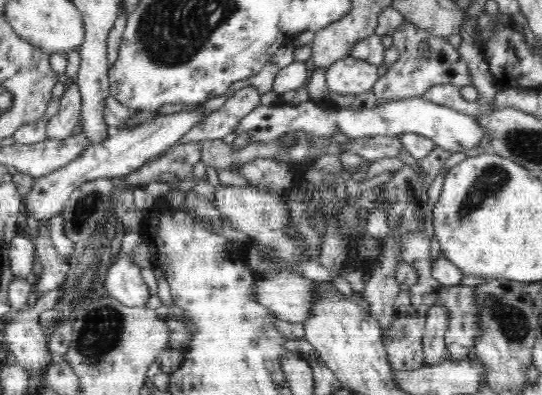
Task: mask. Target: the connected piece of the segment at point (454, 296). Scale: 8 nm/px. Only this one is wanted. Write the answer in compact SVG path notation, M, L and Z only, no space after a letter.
M462 284L442 286L438 293L438 303L448 313L444 340L449 359L463 359L472 352L481 329L477 322L481 314L475 302L475 290L473 286Z

